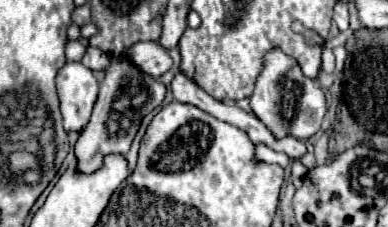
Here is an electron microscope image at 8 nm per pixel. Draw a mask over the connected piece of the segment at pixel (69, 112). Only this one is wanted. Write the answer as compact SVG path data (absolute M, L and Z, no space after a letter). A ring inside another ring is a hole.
M67 62L57 74L57 96L67 132L81 132L91 118L99 82L81 62Z

